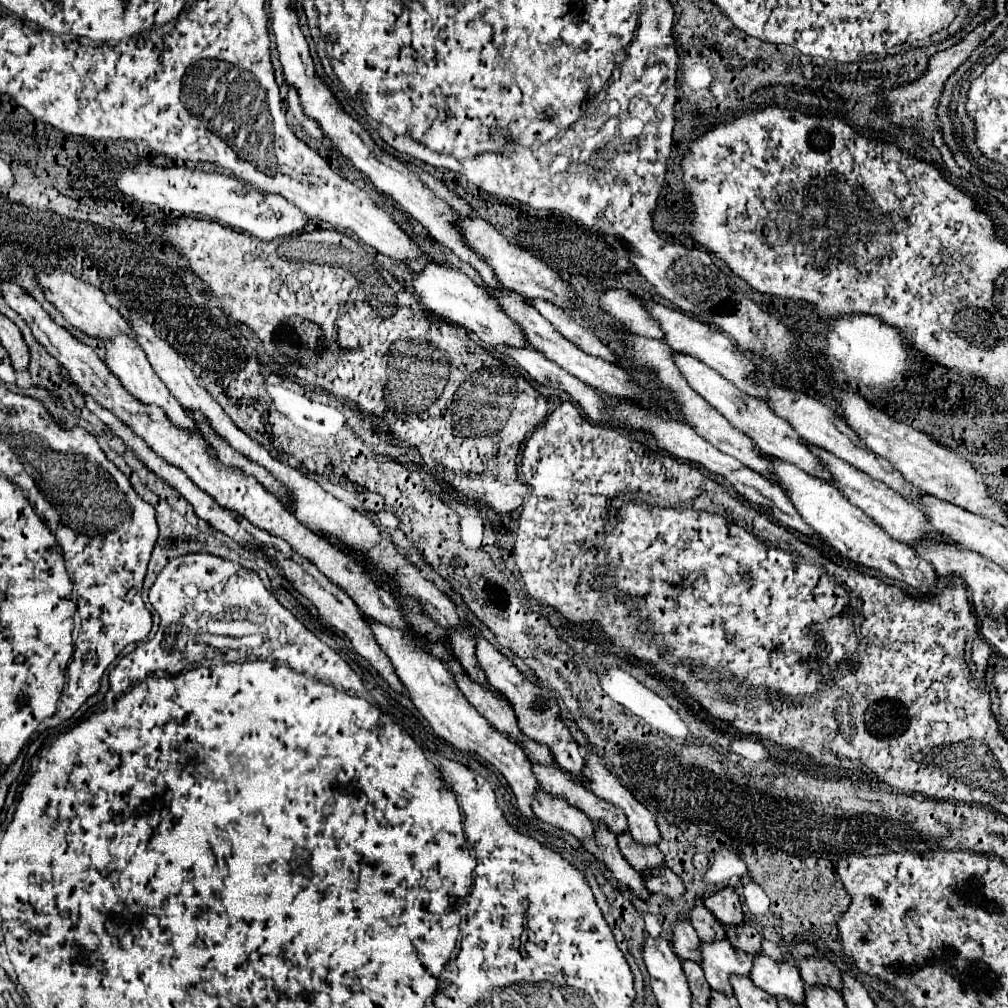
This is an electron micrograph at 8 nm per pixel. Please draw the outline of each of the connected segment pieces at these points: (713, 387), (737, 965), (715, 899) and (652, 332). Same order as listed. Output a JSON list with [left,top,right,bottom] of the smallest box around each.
[[674,354,830,482],[700,940,752,994],[704,888,744,926],[600,288,664,340]]

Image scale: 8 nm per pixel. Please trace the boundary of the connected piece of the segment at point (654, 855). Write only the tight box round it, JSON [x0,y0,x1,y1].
[616,830,664,874]

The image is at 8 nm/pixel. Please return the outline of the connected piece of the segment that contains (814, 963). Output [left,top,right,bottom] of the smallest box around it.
[798,956,842,992]

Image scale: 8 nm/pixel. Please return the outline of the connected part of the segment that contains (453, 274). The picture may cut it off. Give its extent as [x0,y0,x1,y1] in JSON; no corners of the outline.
[414,264,528,348]

